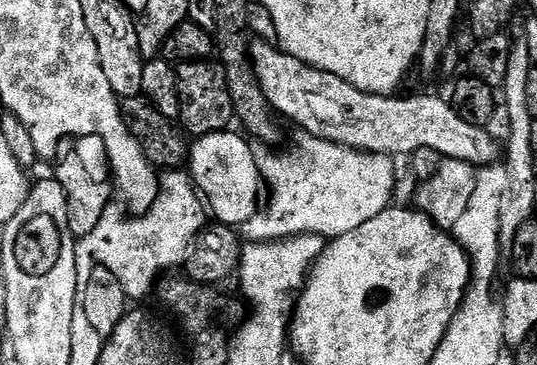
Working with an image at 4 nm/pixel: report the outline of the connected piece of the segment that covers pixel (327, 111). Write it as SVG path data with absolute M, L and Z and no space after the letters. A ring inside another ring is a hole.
M262 39L251 40L249 58L259 85L274 111L300 124L302 128L314 134L311 136L356 150L373 151L376 154L411 155L420 147L428 146L436 149L443 158L465 160L478 167L487 166L501 158L502 147L496 137L485 126L462 118L447 98L442 99L434 95L412 95L408 98L390 93L362 91L350 85L344 78L318 70L274 43L272 45Z

